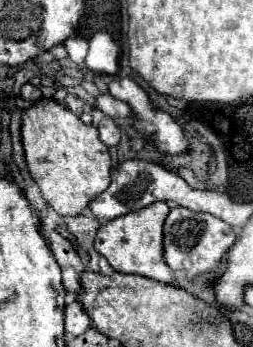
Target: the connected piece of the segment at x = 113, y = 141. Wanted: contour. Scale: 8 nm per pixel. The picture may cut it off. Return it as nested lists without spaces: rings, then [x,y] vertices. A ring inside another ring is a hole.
[[[104,117],[104,119],[100,121],[98,131],[100,131],[100,139],[102,139],[108,147],[118,145],[118,141],[120,141],[120,129],[118,129],[118,125],[116,125],[110,117]]]

